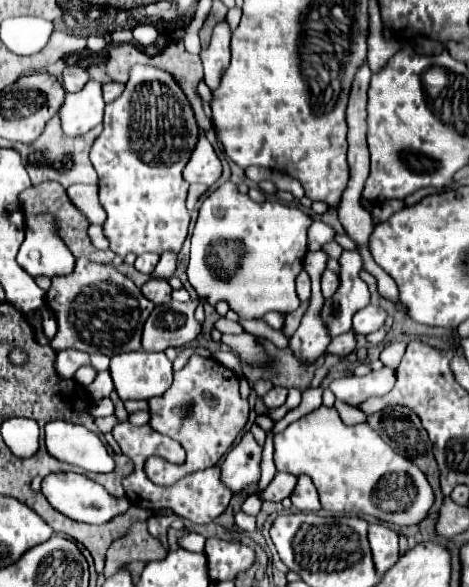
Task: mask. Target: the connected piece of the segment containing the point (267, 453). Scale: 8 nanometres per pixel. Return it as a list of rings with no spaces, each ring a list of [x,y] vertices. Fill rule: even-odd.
[[[266,431],[266,447],[264,447],[264,455],[262,455],[262,479],[258,483],[258,489],[264,491],[272,477],[276,475],[276,467],[274,467],[274,461],[272,461],[272,453],[274,453],[274,447],[272,447],[272,433]]]

